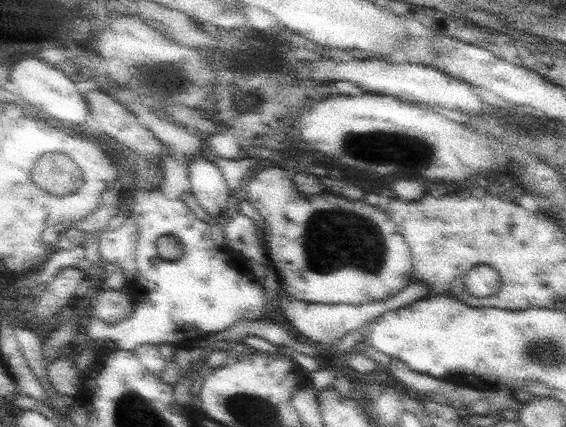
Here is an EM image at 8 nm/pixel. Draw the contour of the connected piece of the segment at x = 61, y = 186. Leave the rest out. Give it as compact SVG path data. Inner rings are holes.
M50 153L36 161L34 169L30 171L30 179L46 191L50 197L66 197L82 187L82 175L70 155L64 153Z

